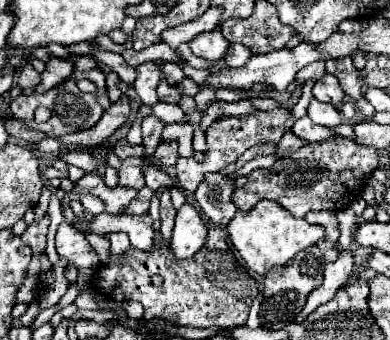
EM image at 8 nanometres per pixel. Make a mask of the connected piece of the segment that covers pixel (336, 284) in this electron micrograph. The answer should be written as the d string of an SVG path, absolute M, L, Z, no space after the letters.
M347 250L335 262L325 264L323 284L309 294L307 304L303 306L303 310L299 312L299 316L293 318L293 324L297 324L299 320L305 320L305 316L309 316L317 306L325 304L345 284L345 280L351 278L351 272L353 272L353 256Z

